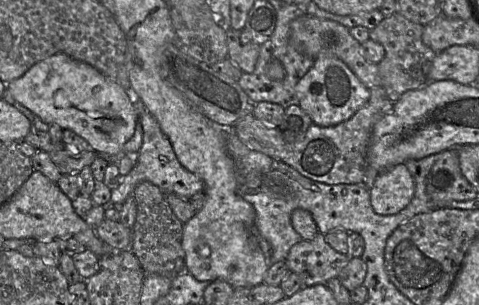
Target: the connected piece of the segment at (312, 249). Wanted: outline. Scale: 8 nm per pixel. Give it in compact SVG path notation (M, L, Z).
M317 233L311 240L294 244L285 262L306 286L314 286L325 285L328 280L338 277L349 257L334 250L325 241L325 235Z

